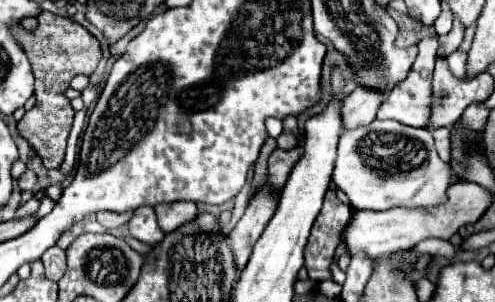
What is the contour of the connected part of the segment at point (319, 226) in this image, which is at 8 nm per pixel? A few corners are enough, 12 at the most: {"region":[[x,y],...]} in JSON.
{"region":[[326,192],[304,248],[316,282],[330,278],[330,262],[352,208]]}

